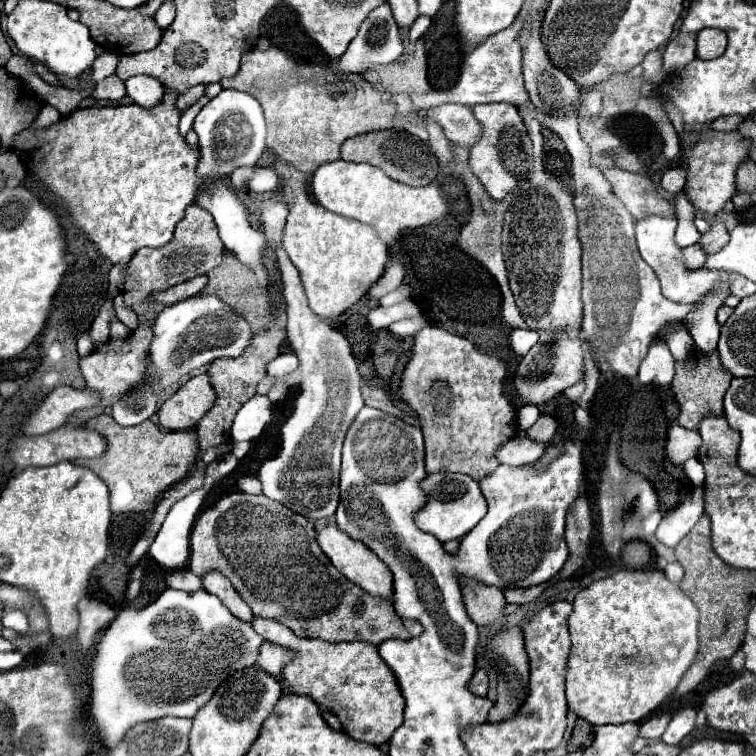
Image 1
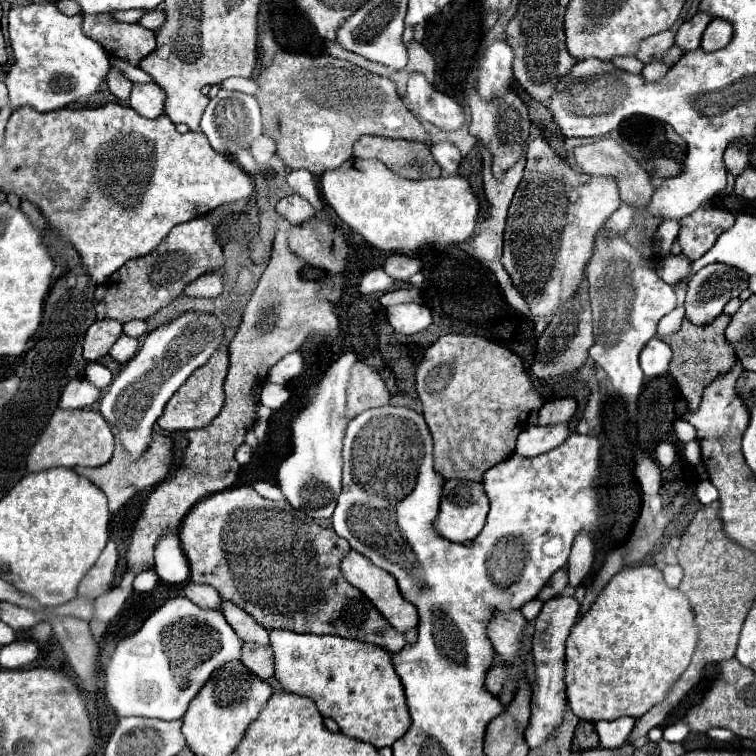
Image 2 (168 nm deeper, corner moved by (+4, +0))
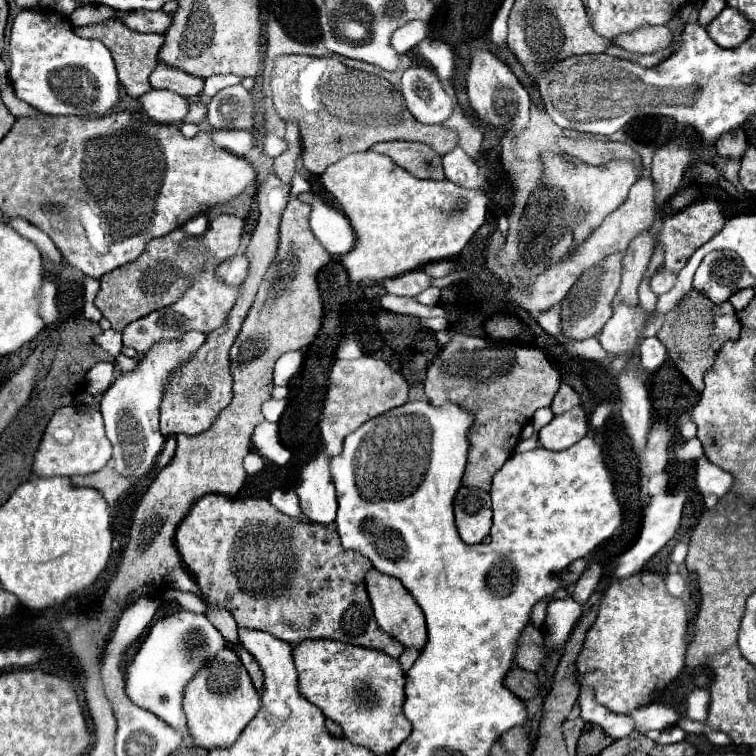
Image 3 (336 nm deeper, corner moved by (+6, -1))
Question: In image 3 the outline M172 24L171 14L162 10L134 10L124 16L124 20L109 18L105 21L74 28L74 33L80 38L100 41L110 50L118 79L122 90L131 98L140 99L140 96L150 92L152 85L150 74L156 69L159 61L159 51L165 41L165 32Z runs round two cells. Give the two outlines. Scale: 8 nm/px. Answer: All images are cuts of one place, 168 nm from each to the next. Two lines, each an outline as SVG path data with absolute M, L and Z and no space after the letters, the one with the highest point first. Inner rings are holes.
M134 10L128 12L121 22L136 32L165 34L172 24L172 16L162 10Z
M115 17L99 23L75 27L74 33L80 38L100 41L105 44L114 59L122 90L126 91L131 98L139 100L140 96L153 90L149 76L158 64L159 51L165 41L164 34L140 33L130 30Z

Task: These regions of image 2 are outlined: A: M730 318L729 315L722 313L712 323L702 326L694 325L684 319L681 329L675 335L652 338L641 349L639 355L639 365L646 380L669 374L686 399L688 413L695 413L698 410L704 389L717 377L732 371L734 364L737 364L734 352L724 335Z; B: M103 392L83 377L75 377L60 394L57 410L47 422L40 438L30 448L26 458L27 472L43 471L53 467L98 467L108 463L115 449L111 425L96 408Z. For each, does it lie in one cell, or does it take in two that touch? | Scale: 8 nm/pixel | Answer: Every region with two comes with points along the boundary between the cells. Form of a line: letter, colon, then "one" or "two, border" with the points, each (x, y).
A: two, border (663, 338), (662, 340), (669, 347), (672, 354), (668, 366), (669, 373)
B: two, border (96, 408), (76, 408), (57, 409)

